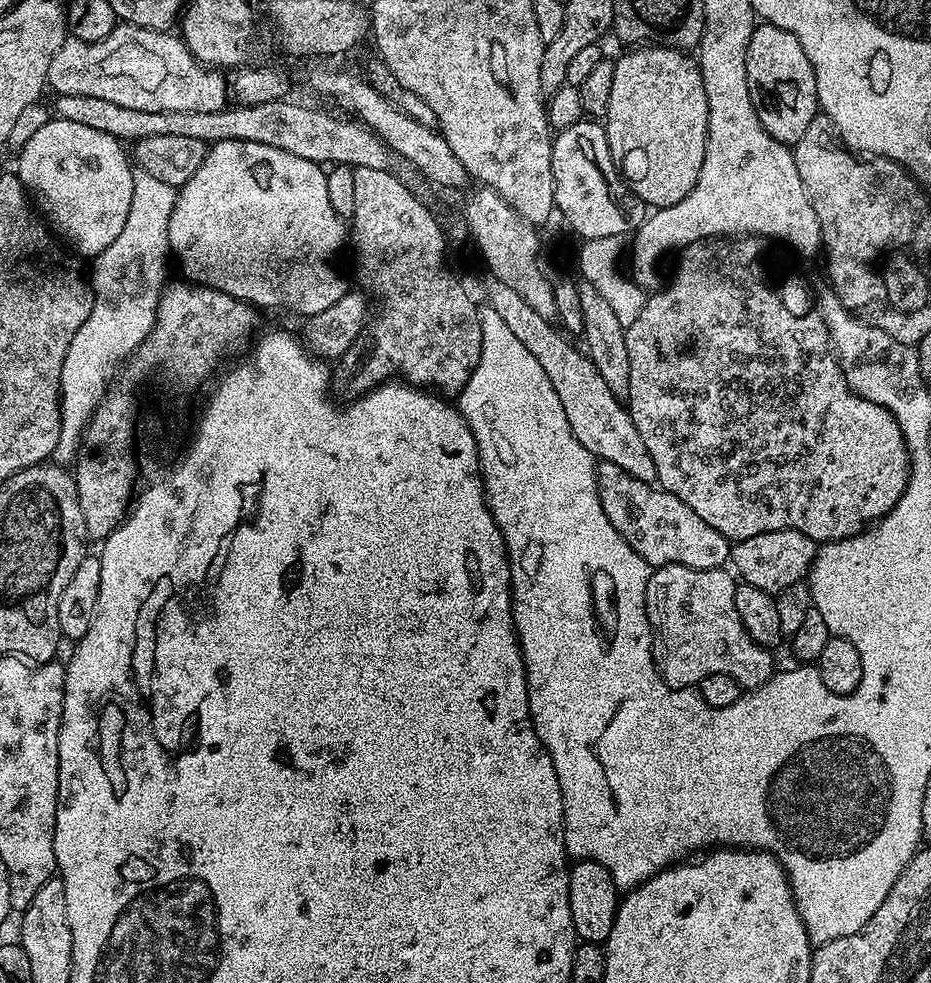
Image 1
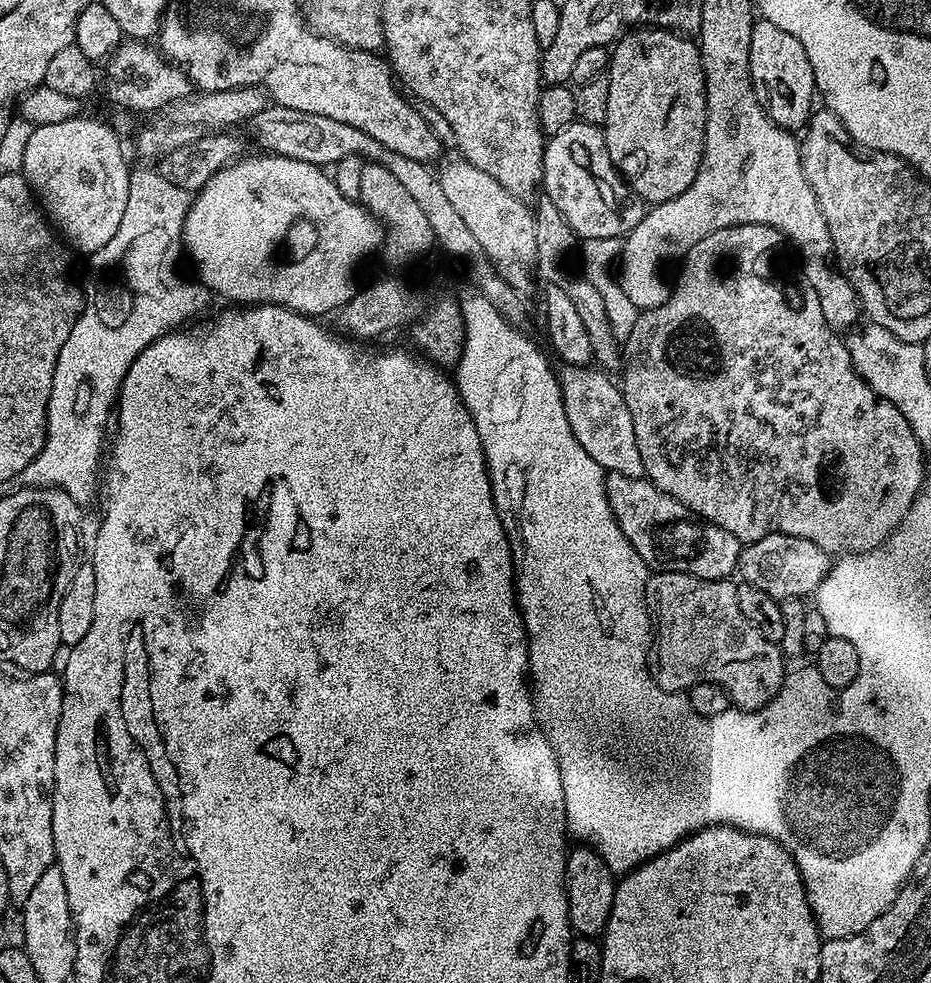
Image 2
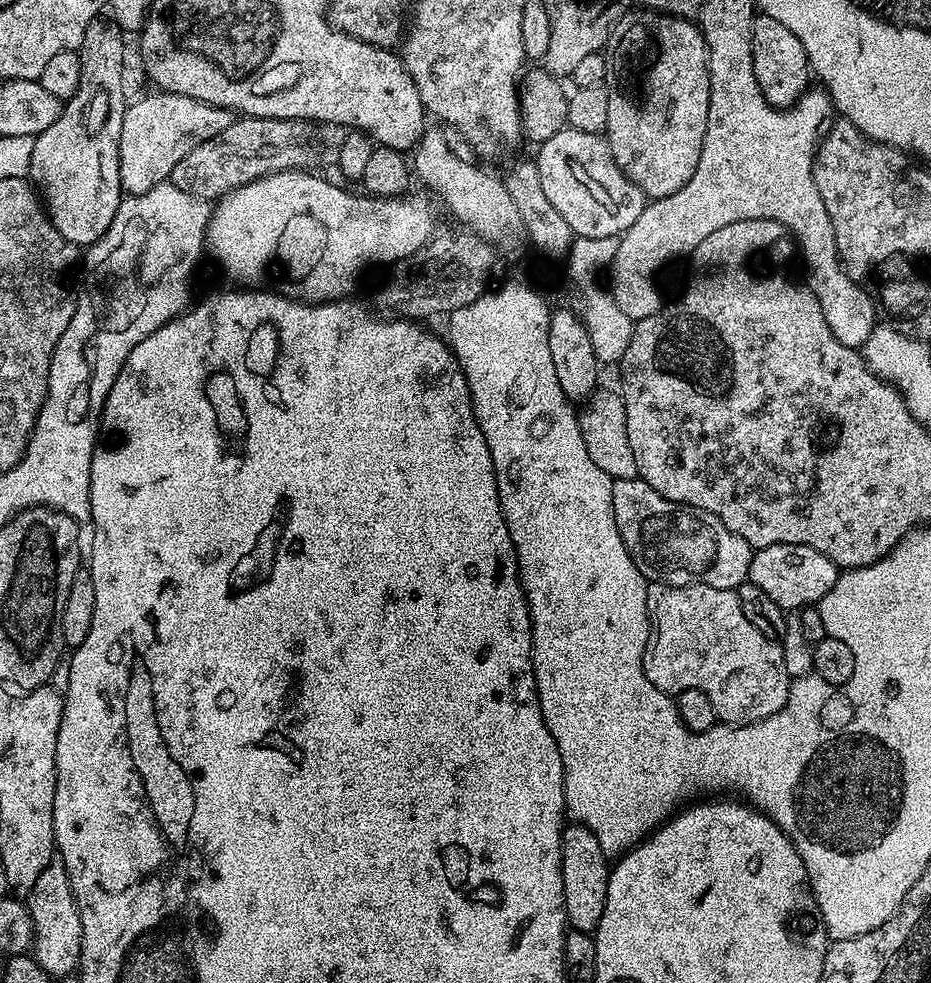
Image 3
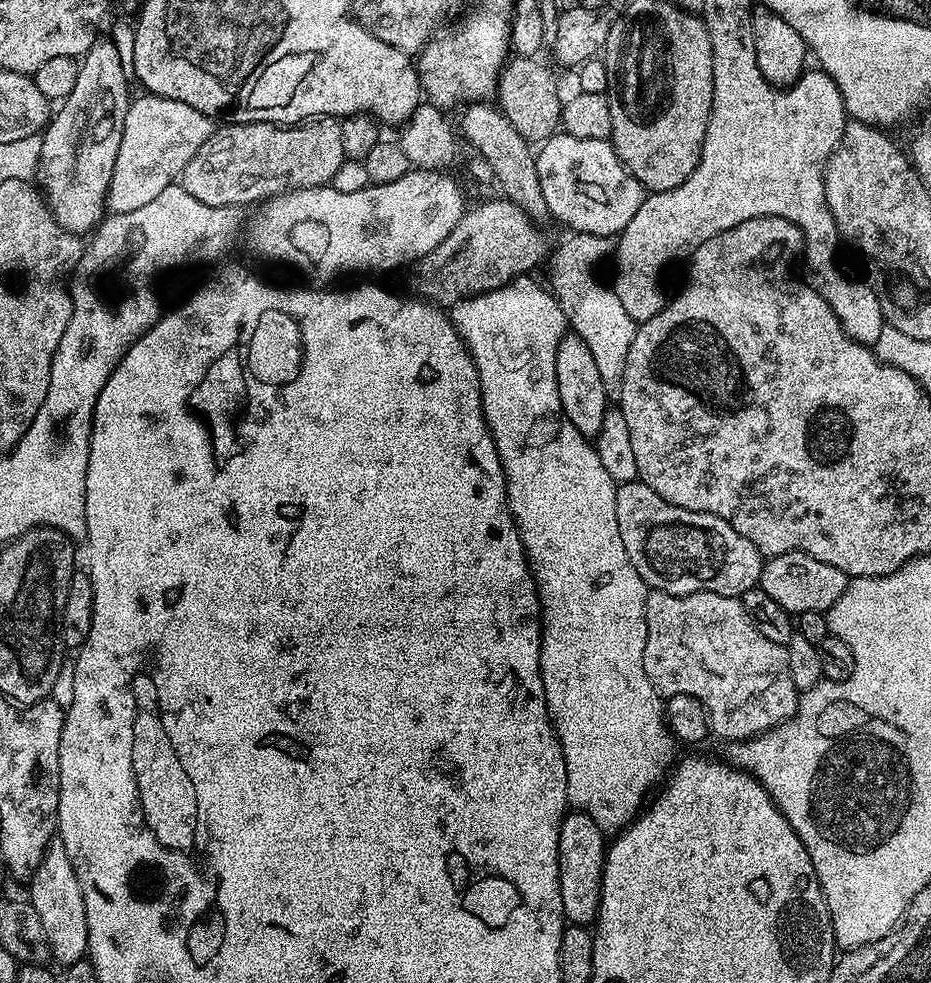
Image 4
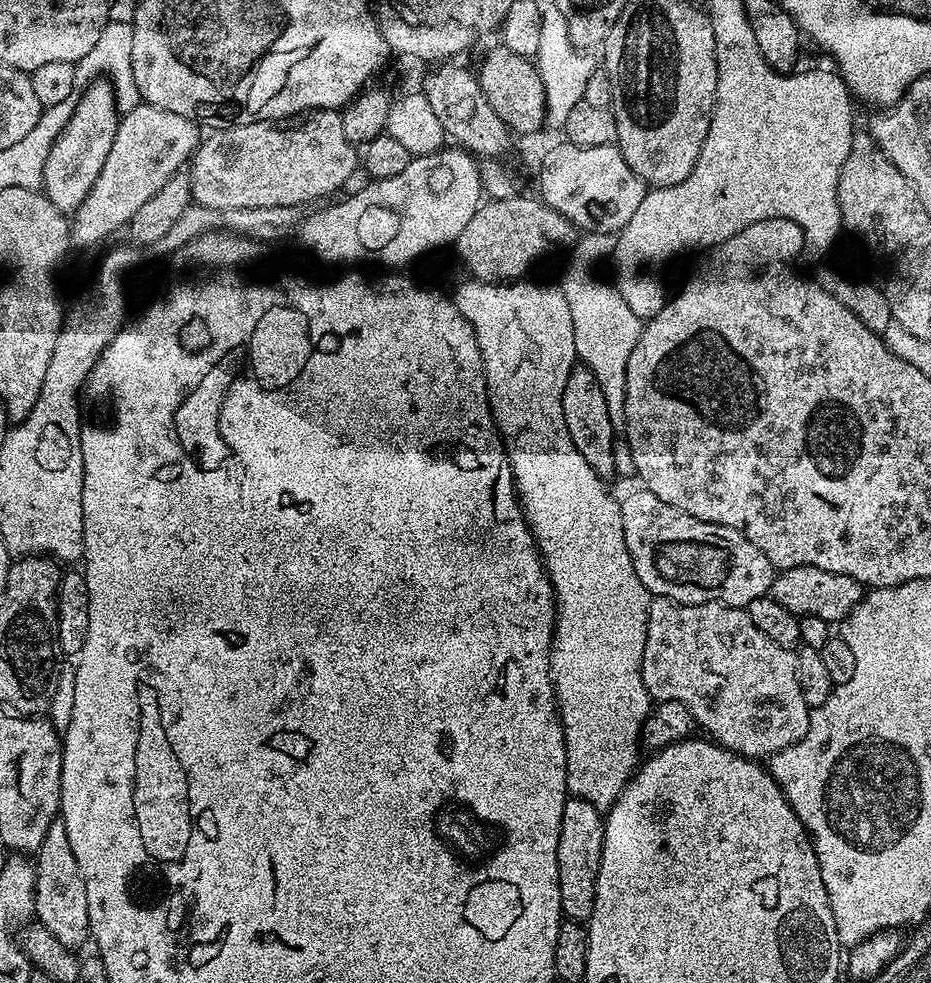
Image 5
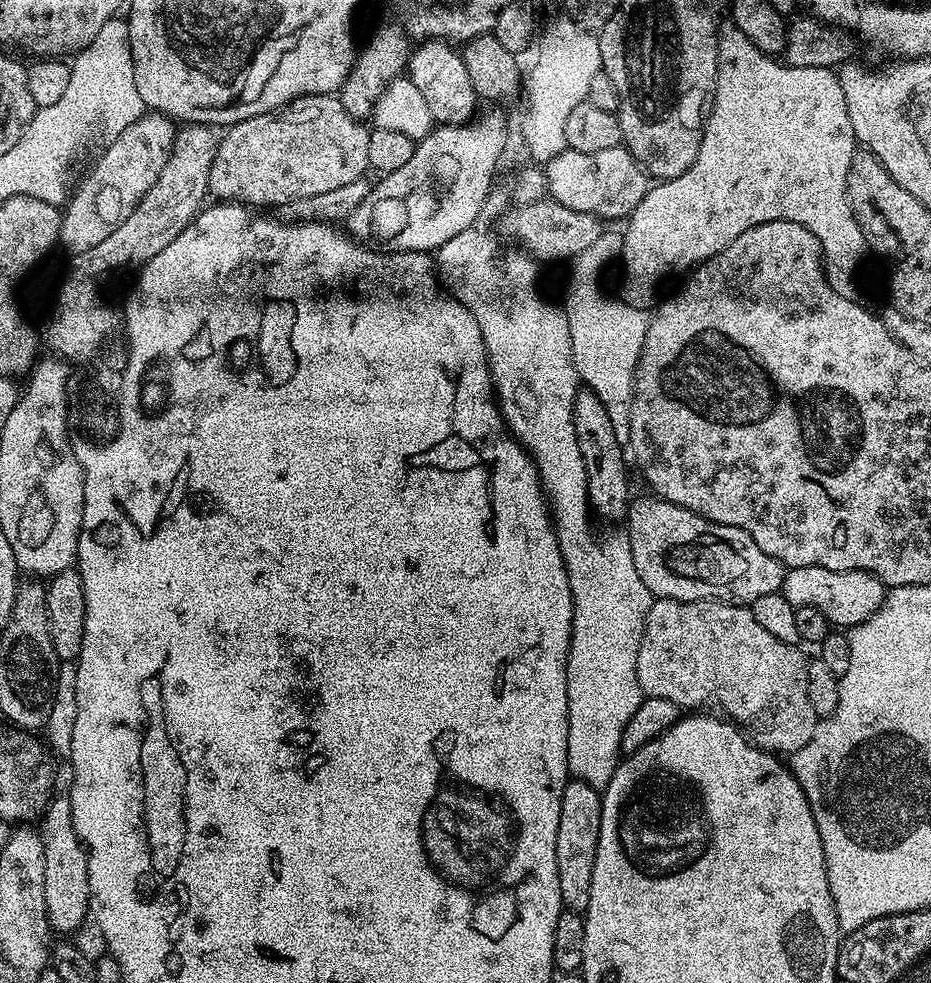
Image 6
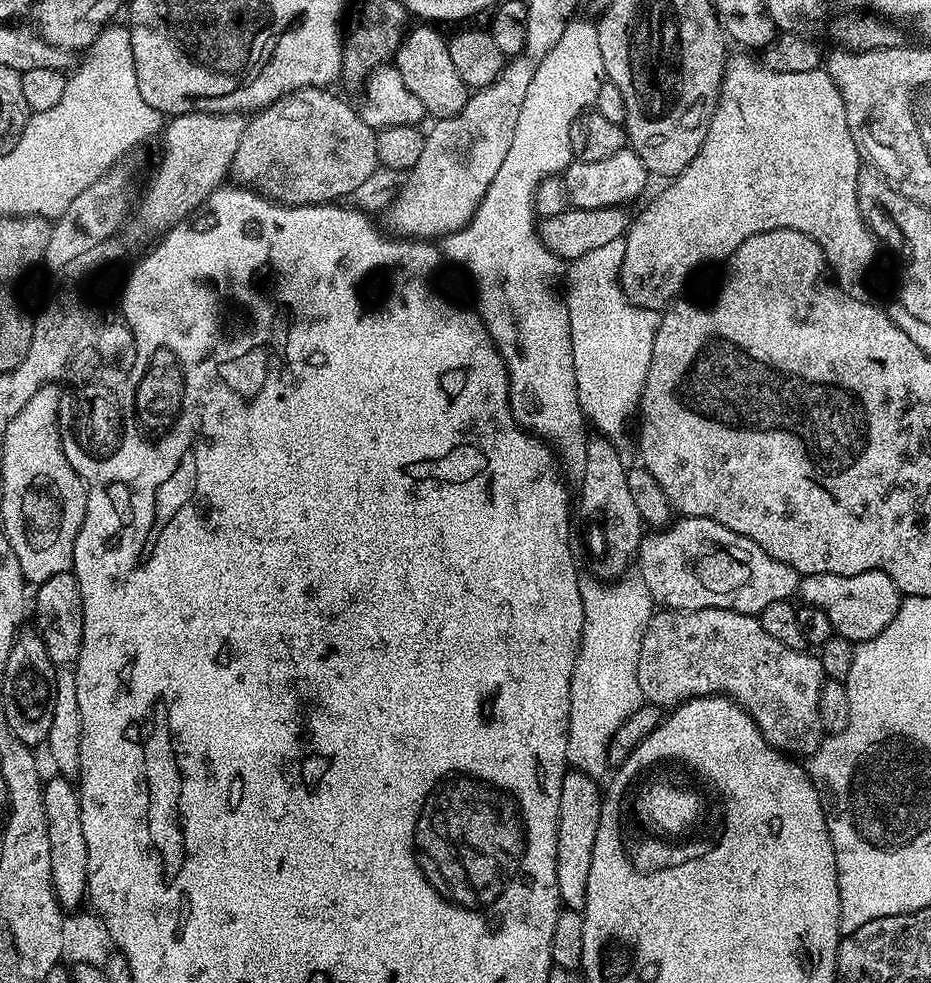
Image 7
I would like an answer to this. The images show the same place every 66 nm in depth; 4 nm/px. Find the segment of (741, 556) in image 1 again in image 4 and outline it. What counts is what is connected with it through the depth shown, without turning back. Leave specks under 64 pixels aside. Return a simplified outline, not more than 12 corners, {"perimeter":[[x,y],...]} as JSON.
{"perimeter":[[805,552],[764,560],[760,589],[788,612],[827,613],[850,577]]}

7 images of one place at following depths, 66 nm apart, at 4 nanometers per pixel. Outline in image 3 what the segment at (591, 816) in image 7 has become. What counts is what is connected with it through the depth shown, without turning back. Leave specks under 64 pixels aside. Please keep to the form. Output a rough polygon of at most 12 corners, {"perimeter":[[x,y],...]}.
{"perimeter":[[584,824],[560,847],[564,914],[595,933],[606,910],[610,858]]}

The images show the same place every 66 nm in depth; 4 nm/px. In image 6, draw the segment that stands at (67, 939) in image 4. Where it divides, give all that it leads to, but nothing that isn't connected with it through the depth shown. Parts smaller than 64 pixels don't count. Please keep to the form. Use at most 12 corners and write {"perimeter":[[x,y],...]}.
{"perimeter":[[67,795],[38,824],[53,933],[90,916],[88,849]]}

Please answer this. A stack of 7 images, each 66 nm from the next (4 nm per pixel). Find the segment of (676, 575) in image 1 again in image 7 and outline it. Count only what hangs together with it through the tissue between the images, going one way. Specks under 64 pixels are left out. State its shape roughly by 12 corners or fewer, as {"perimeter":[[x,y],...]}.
{"perimeter":[[725,608],[653,615],[638,686],[671,710],[727,696],[772,748],[820,746],[788,714],[796,650]]}

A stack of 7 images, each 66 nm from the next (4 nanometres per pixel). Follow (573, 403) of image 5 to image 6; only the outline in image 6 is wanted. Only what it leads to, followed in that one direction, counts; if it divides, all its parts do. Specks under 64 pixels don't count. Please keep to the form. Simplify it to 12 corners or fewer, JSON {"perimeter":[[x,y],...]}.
{"perimeter":[[585,388],[574,430],[589,507],[623,521],[626,454],[606,408]]}

